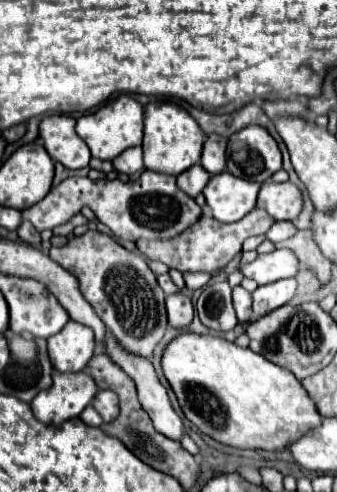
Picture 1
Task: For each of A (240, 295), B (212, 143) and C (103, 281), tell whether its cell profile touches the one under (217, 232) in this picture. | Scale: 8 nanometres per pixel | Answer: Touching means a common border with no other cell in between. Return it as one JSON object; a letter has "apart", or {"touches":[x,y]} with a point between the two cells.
{"A":"apart","B":"apart","C":{"touches":[141,255]}}

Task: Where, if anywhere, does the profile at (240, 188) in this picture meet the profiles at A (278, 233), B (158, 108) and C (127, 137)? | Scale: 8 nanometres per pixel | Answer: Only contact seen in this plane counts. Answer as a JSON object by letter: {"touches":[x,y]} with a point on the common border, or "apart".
{"A":"apart","B":"apart","C":"apart"}

